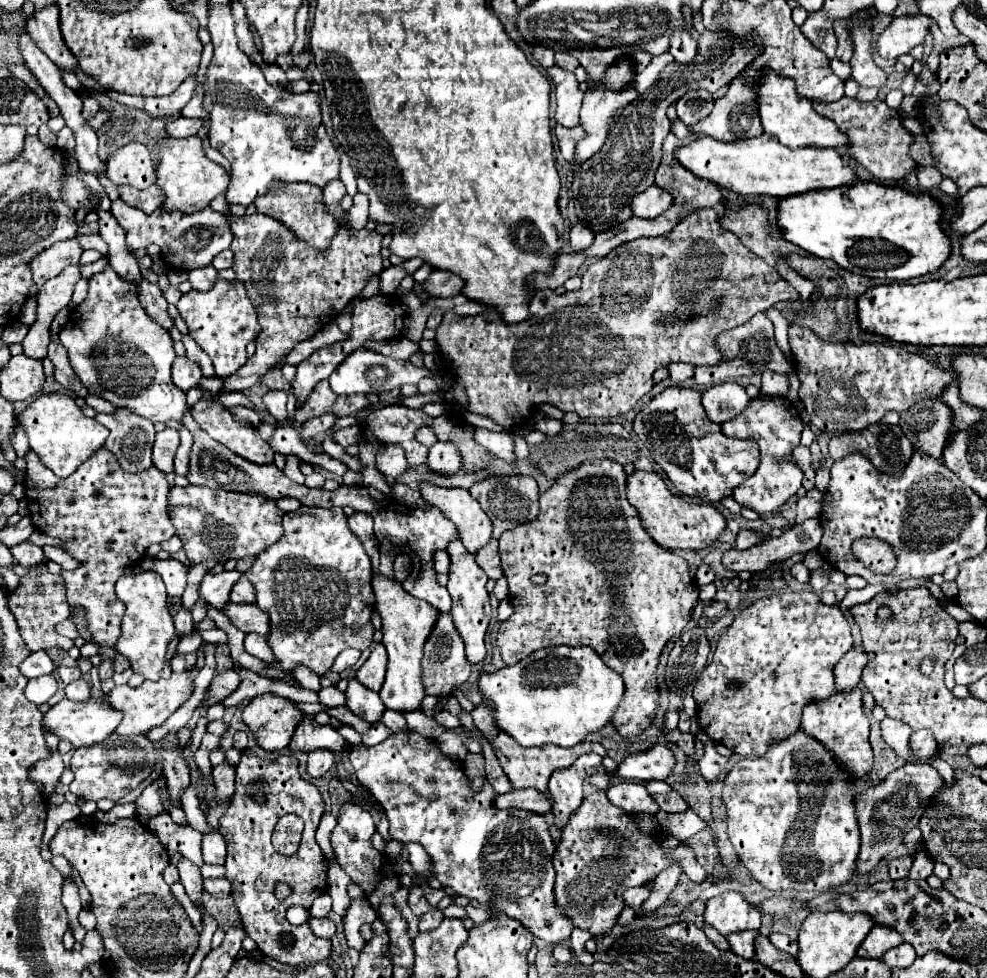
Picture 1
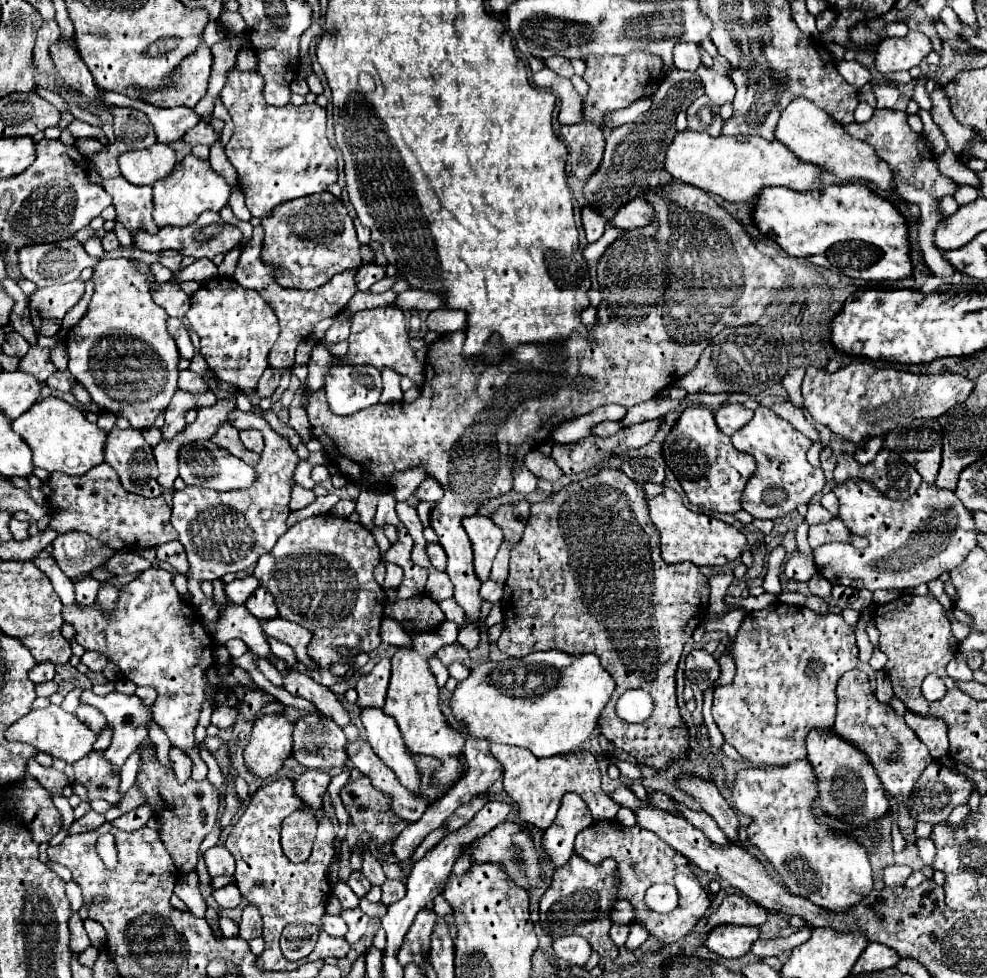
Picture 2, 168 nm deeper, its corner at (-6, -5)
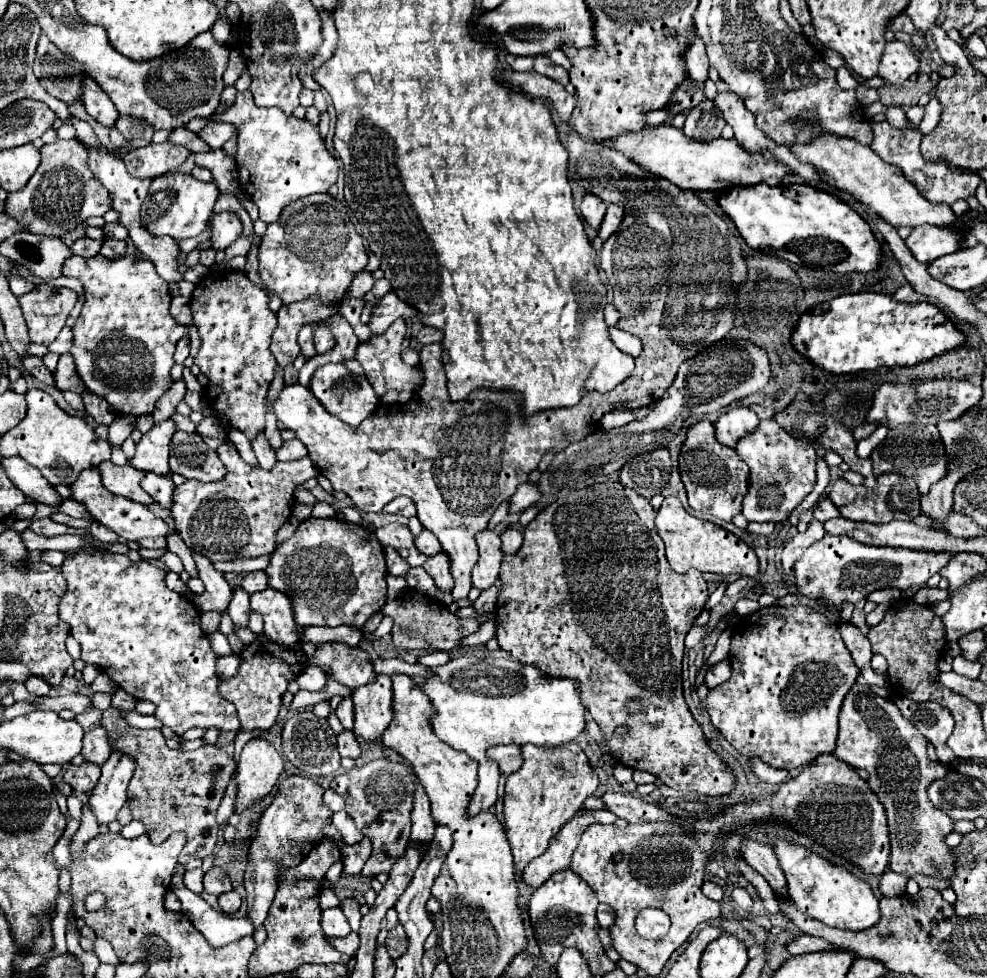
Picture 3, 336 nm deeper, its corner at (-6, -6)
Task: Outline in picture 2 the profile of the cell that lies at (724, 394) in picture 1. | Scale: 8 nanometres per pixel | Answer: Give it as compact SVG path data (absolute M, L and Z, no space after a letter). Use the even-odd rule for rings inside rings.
M727 403L727 405L721 405L715 411L717 427L725 435L733 435L735 431L739 431L747 421L751 421L751 417L753 417L753 411L745 409L743 405L731 405L731 403Z

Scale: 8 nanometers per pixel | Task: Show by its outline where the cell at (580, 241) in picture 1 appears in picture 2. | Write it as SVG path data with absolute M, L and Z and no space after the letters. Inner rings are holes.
M589 205L583 207L583 229L585 229L585 233L587 233L587 241L589 241L589 243L597 241L597 239L603 235L605 225L607 225L607 221L605 221L605 217L603 217L599 211L595 211L595 209L589 207Z

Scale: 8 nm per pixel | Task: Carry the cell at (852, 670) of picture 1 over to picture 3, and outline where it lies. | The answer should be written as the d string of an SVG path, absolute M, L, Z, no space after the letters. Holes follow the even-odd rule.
M855 682L839 712L839 738L833 754L853 768L865 768L871 774L869 788L887 810L891 836L889 868L909 878L915 874L949 878L955 858L943 838L951 832L953 820L943 810L937 810L925 792L929 782L943 778L947 770L943 764L927 758L925 736L901 716L899 708L891 700L877 696L869 684Z

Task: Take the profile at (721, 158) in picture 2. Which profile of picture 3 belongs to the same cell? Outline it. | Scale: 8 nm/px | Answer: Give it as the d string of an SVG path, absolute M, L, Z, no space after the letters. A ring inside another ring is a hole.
M671 124L647 126L641 132L629 132L603 144L623 152L629 160L637 162L651 174L677 184L683 190L711 190L721 194L735 186L753 186L759 182L777 186L785 176L789 176L789 166L779 164L779 160L765 160L761 152L745 152L735 138L717 138L711 142L693 140Z

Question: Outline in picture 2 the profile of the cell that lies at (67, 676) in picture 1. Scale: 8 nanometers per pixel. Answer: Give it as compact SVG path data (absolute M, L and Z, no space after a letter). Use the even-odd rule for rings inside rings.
M73 689L69 695L65 695L61 707L67 711L67 713L75 713L77 705L79 705L79 695L81 695L81 689Z

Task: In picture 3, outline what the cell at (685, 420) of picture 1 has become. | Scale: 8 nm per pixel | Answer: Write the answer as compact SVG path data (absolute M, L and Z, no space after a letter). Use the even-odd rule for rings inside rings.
M699 420L687 430L687 438L679 452L679 472L693 510L707 512L727 522L741 512L741 500L749 484L749 468L745 468L733 448L725 448L717 442L715 428L709 420Z

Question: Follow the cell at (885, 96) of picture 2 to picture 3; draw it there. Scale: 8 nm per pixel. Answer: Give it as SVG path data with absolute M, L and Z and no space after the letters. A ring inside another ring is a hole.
M887 106L885 116L887 116L889 124L893 124L895 128L907 128L907 116L899 106Z

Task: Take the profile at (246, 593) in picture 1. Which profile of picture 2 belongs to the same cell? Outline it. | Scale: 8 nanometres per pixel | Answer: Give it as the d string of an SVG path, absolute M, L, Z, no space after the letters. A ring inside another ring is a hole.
M259 587L257 591L253 591L253 595L251 595L249 601L245 603L245 607L247 607L247 611L249 611L253 617L257 617L259 621L279 617L275 599L273 599L273 595L269 595L267 587Z

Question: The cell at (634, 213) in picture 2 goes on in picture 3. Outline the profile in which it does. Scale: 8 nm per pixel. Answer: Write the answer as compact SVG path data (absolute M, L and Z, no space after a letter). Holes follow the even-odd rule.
M609 204L607 214L605 214L605 218L603 218L603 222L601 222L601 228L599 228L599 238L601 238L601 240L607 240L607 238L619 228L623 216L625 216L625 210L623 210L621 206Z

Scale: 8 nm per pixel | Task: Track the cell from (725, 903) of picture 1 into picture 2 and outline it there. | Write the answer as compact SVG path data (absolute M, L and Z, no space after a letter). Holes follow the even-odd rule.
M725 925L715 927L707 937L707 949L723 959L739 959L751 951L751 945L759 939L757 927Z

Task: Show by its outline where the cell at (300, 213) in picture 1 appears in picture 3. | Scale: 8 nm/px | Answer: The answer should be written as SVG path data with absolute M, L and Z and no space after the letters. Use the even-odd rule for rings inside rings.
M313 194L295 200L283 212L283 216L267 226L267 232L259 246L259 276L267 290L277 294L283 304L299 302L309 296L319 296L323 302L341 302L353 276L367 264L367 252L363 238L357 234L349 220L347 208L329 194Z

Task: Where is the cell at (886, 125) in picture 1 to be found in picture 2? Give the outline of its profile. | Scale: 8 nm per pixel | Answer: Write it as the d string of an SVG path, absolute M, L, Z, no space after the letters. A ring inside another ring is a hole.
M875 109L875 115L867 123L851 123L849 127L845 127L845 131L849 131L849 135L869 143L875 149L875 153L891 165L893 175L895 175L897 193L905 201L915 203L921 209L921 219L923 221L919 223L919 231L923 231L923 229L935 231L935 227L939 223L939 217L941 217L941 211L939 211L941 199L945 195L953 195L959 185L955 181L951 181L949 177L939 173L935 155L927 147L925 139L919 133L913 133L911 127L907 125L907 113Z

